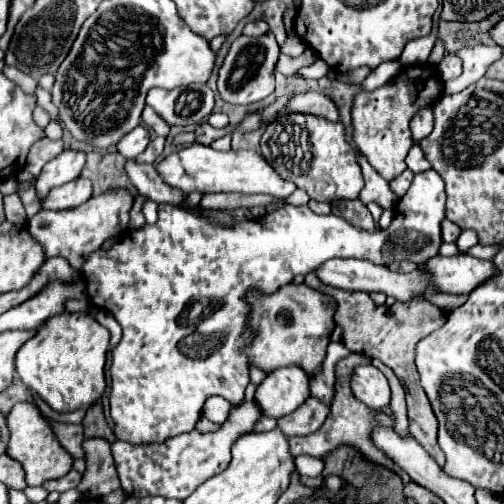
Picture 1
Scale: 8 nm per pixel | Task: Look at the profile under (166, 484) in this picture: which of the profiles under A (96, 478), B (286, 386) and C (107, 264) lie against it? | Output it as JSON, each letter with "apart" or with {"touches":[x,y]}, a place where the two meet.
{"A":{"touches":[115,465]},"B":{"touches":[258,407]},"C":{"touches":[151,442]}}

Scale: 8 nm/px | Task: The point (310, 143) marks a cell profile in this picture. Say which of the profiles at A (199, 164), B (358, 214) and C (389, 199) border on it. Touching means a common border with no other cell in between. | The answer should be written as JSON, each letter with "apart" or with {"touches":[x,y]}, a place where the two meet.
{"A":{"touches":[277,172]},"B":{"touches":[344,199]},"C":{"touches":[362,176]}}

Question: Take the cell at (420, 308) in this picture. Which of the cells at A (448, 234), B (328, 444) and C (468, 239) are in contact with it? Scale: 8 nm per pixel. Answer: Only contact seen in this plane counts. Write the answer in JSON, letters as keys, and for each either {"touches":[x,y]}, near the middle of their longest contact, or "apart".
{"A":"apart","B":{"touches":[362,354]},"C":"apart"}

